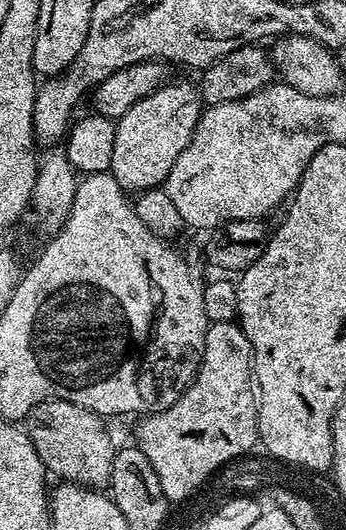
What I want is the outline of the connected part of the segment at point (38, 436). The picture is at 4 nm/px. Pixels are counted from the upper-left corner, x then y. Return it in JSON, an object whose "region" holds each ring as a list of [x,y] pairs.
{"region":[[[47,400],[34,406],[26,417],[26,431],[42,458],[45,469],[61,481],[103,489],[110,478],[117,449],[104,429],[105,421],[89,408],[65,400]]]}

